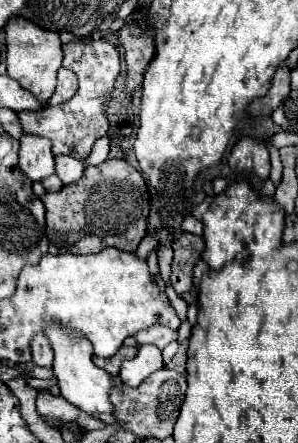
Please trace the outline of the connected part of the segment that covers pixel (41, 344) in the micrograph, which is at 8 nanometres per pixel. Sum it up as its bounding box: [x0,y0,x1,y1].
[31,334,53,368]

